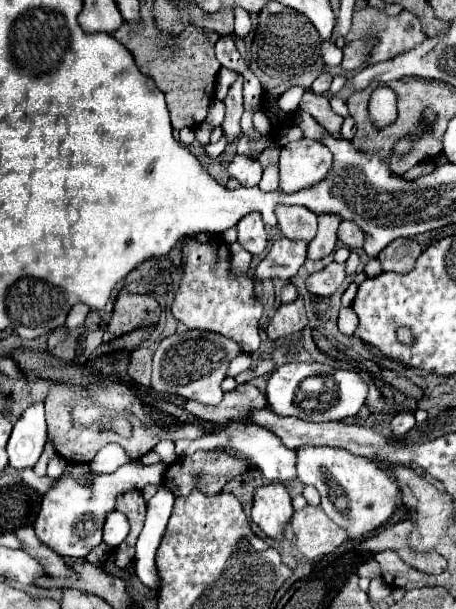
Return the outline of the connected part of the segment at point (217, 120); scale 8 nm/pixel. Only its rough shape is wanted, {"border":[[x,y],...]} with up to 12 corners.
{"border":[[213,101],[203,123],[219,127],[223,123],[225,105]]}

